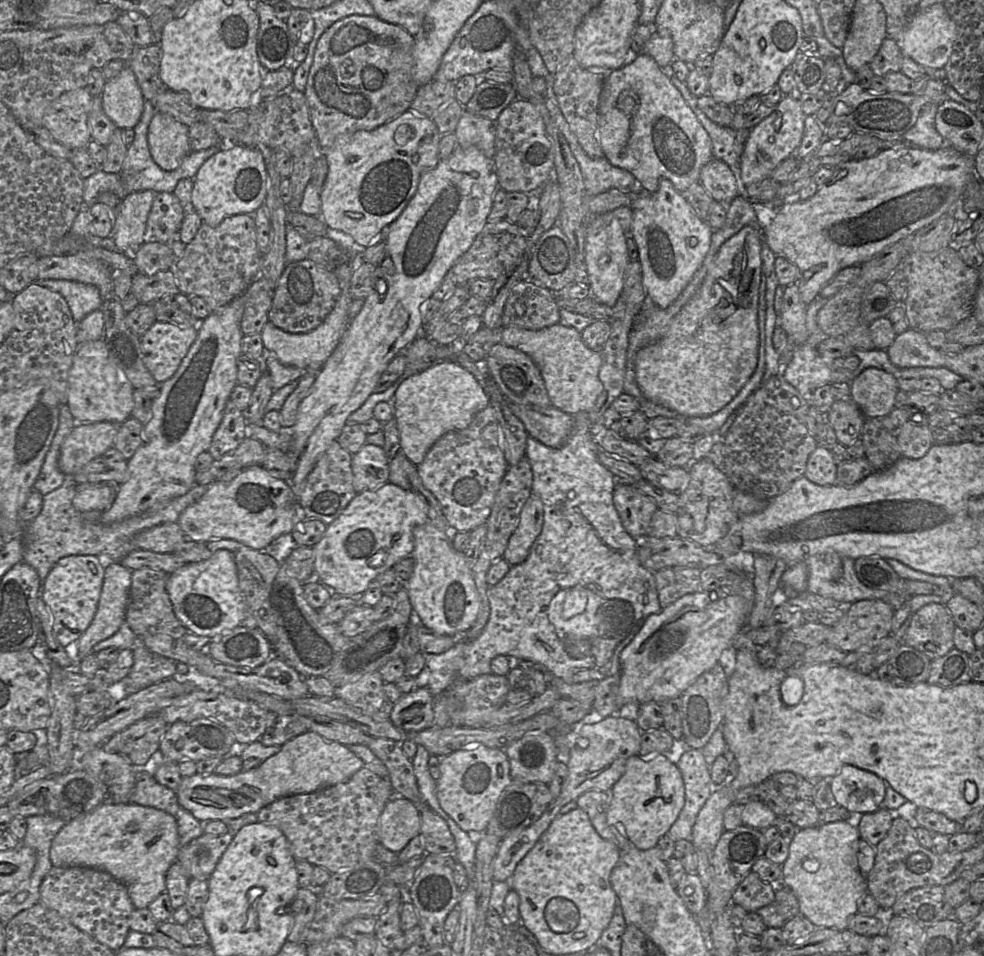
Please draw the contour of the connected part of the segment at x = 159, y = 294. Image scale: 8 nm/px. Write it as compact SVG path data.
M170 270L159 271L154 275L137 273L132 279L131 293L139 303L154 303L164 296L179 293L177 282Z

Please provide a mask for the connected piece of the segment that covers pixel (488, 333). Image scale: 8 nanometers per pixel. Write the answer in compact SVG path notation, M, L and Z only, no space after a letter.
M558 323L539 330L528 330L518 326L489 329L483 325L466 342L479 343L487 352L492 345L501 343L529 355L540 370L552 405L572 416L591 411L603 390L599 378L602 354L588 348L581 332L573 327Z

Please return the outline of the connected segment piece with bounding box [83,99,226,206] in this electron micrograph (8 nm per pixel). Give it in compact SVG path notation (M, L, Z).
M145 99L143 113L139 122L133 128L134 140L127 148L126 157L124 159L120 174L106 173L100 168L96 173L84 179L83 201L85 206L90 206L92 203L97 201L99 195L103 192L112 192L116 194L121 200L130 193L143 190L152 190L157 193L172 193L178 181L183 178L193 179L197 171L209 157L221 149L225 149L226 147L226 145L223 145L221 141L218 146L210 147L200 151L191 151L175 170L165 171L161 169L153 160L148 145L148 128L155 113L156 110L152 102Z

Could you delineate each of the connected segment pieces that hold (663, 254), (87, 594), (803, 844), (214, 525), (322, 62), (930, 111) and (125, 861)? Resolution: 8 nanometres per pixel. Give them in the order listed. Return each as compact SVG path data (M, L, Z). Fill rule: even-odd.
M661 178L658 189L639 197L631 208L631 233L638 247L643 286L654 304L667 308L702 265L715 230L695 214L685 196L667 178Z
M68 555L60 558L42 582L41 598L52 615L55 639L66 647L88 628L97 611L105 567L95 555Z
M845 820L798 829L789 844L788 857L781 866L781 883L796 896L799 903L799 915L807 918L816 928L847 930L849 920L857 914L858 901L867 892L867 880L858 866L859 841L860 834L855 823Z
M254 465L245 468L231 482L216 480L209 484L205 494L180 514L178 524L186 538L193 541L234 539L250 548L263 550L281 535L291 533L305 518L290 483L274 477L262 465Z
M349 15L323 32L303 91L321 148L331 147L338 137L347 137L360 130L374 130L410 109L419 88L412 77L414 42L414 36L404 28L377 16Z
M927 104L921 111L916 123L903 135L912 148L938 150L947 145L935 128L935 117L940 104Z
M105 801L65 824L50 847L53 867L83 866L109 873L127 888L135 909L142 909L166 889L165 878L180 850L175 818L152 807Z

